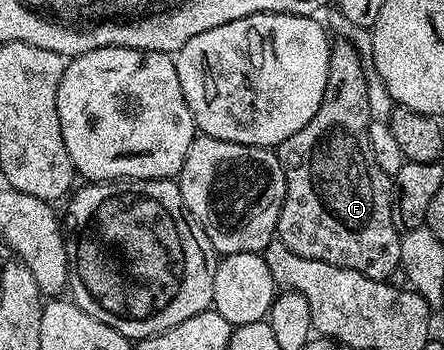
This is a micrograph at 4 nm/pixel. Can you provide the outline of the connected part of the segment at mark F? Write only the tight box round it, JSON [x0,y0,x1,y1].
[276,41,402,280]

